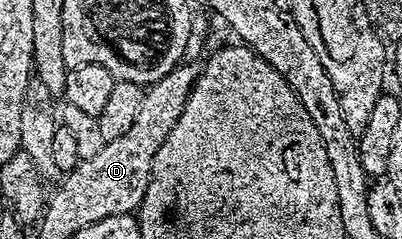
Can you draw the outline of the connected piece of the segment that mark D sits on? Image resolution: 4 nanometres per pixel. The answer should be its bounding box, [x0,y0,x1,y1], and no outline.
[60,65,194,217]

